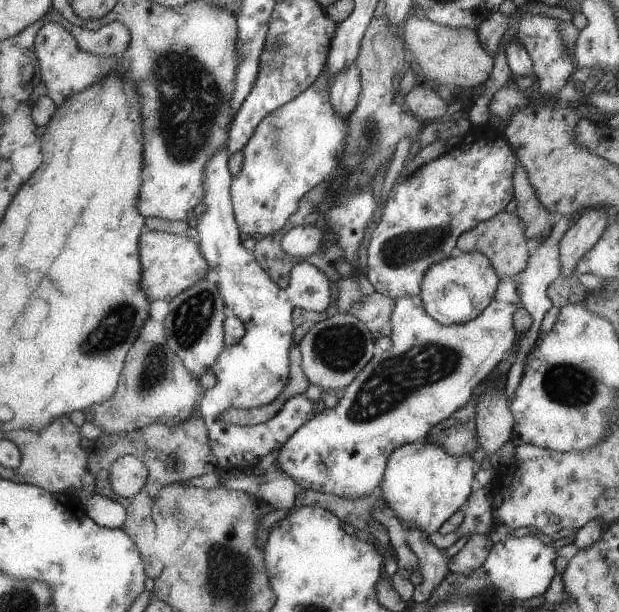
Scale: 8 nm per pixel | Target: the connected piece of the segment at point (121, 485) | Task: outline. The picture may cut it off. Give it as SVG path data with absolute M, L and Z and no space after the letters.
M134 455L116 458L109 467L109 481L113 492L131 498L146 484L146 465Z

